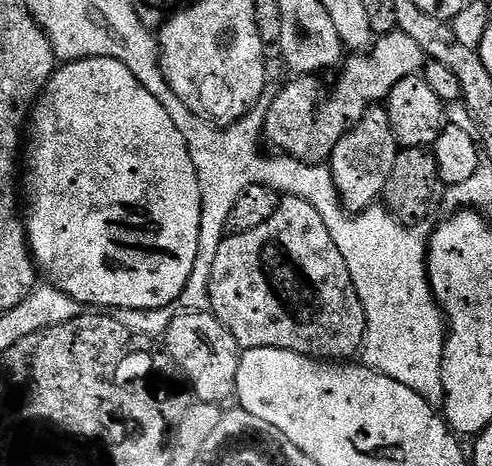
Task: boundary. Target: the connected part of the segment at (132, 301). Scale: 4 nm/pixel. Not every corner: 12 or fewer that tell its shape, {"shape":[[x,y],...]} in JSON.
{"shape":[[115,59],[59,66],[26,239],[90,309],[184,293],[202,194]]}

